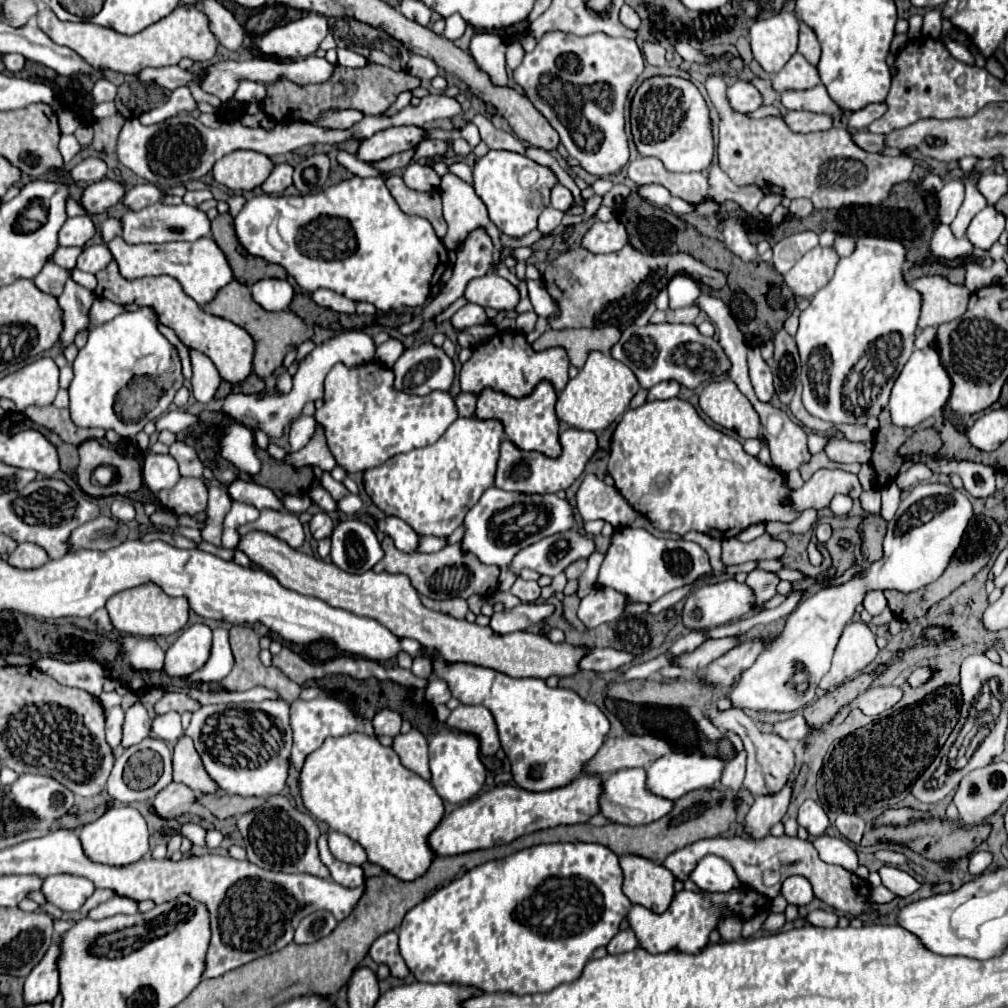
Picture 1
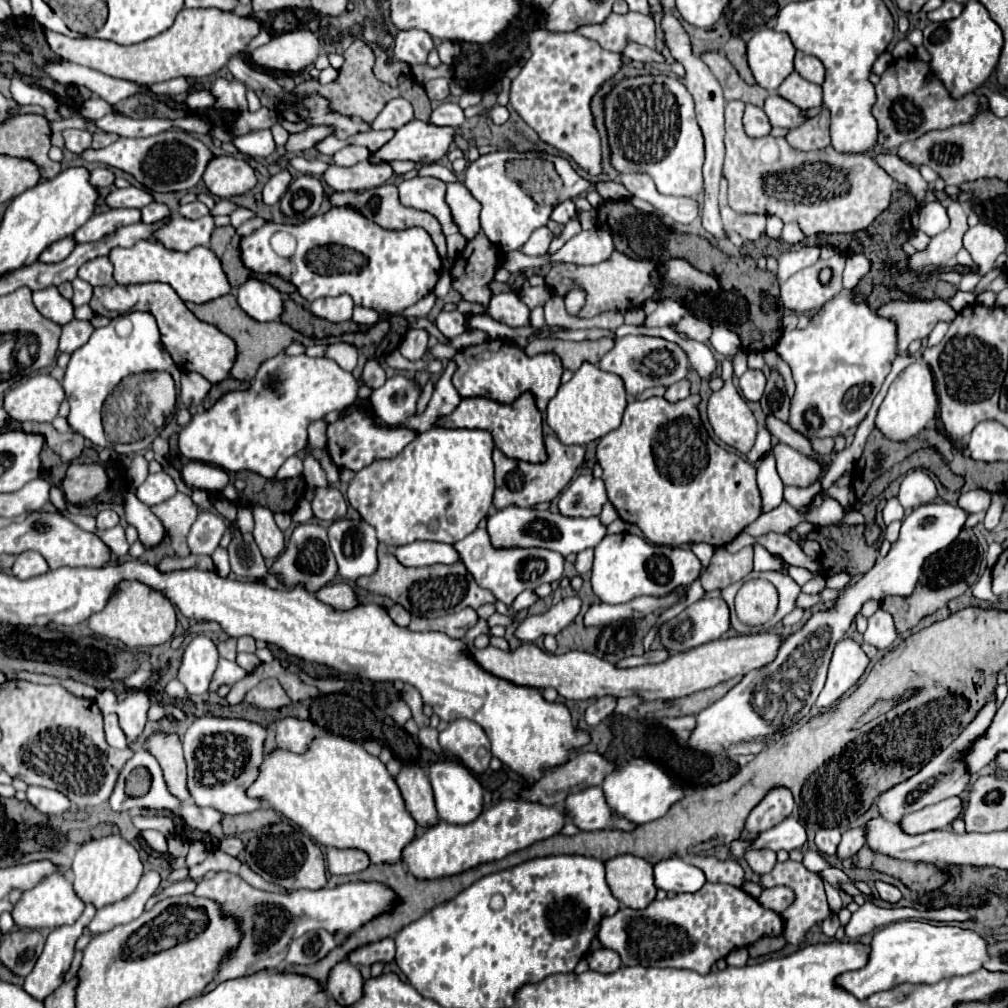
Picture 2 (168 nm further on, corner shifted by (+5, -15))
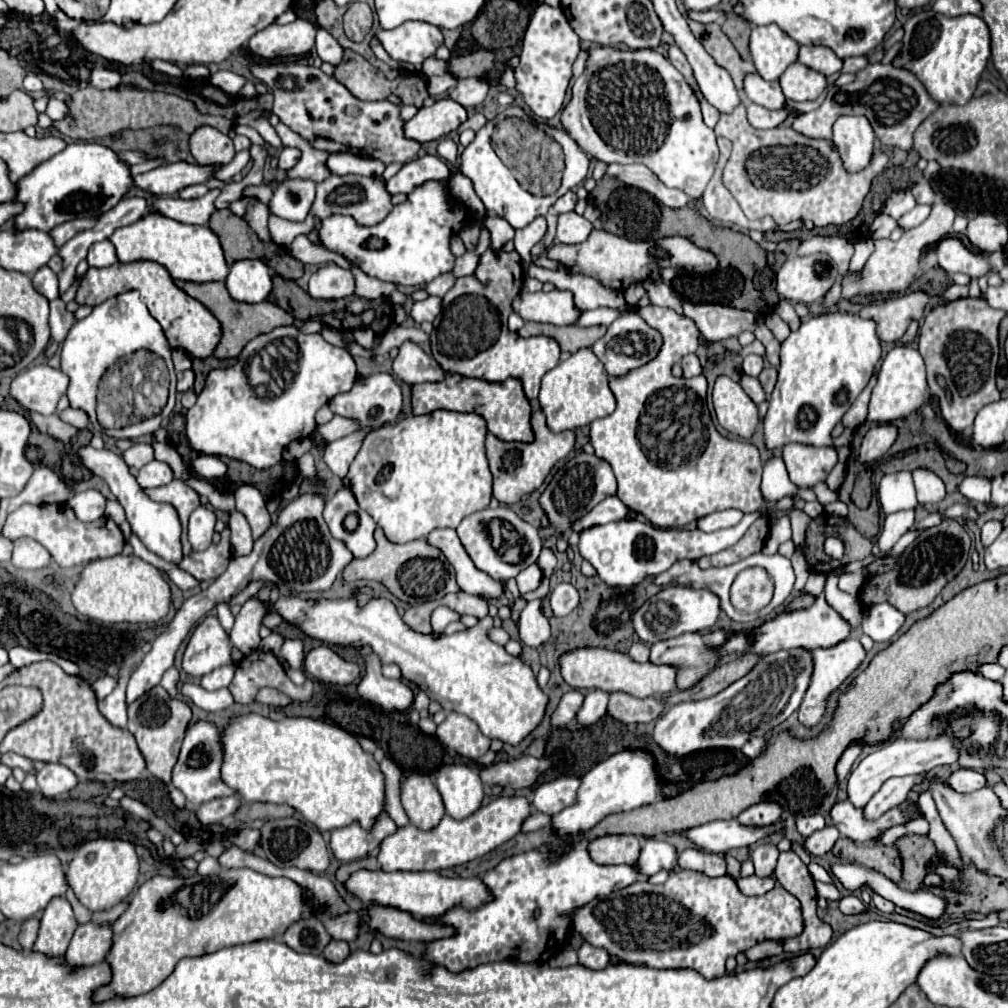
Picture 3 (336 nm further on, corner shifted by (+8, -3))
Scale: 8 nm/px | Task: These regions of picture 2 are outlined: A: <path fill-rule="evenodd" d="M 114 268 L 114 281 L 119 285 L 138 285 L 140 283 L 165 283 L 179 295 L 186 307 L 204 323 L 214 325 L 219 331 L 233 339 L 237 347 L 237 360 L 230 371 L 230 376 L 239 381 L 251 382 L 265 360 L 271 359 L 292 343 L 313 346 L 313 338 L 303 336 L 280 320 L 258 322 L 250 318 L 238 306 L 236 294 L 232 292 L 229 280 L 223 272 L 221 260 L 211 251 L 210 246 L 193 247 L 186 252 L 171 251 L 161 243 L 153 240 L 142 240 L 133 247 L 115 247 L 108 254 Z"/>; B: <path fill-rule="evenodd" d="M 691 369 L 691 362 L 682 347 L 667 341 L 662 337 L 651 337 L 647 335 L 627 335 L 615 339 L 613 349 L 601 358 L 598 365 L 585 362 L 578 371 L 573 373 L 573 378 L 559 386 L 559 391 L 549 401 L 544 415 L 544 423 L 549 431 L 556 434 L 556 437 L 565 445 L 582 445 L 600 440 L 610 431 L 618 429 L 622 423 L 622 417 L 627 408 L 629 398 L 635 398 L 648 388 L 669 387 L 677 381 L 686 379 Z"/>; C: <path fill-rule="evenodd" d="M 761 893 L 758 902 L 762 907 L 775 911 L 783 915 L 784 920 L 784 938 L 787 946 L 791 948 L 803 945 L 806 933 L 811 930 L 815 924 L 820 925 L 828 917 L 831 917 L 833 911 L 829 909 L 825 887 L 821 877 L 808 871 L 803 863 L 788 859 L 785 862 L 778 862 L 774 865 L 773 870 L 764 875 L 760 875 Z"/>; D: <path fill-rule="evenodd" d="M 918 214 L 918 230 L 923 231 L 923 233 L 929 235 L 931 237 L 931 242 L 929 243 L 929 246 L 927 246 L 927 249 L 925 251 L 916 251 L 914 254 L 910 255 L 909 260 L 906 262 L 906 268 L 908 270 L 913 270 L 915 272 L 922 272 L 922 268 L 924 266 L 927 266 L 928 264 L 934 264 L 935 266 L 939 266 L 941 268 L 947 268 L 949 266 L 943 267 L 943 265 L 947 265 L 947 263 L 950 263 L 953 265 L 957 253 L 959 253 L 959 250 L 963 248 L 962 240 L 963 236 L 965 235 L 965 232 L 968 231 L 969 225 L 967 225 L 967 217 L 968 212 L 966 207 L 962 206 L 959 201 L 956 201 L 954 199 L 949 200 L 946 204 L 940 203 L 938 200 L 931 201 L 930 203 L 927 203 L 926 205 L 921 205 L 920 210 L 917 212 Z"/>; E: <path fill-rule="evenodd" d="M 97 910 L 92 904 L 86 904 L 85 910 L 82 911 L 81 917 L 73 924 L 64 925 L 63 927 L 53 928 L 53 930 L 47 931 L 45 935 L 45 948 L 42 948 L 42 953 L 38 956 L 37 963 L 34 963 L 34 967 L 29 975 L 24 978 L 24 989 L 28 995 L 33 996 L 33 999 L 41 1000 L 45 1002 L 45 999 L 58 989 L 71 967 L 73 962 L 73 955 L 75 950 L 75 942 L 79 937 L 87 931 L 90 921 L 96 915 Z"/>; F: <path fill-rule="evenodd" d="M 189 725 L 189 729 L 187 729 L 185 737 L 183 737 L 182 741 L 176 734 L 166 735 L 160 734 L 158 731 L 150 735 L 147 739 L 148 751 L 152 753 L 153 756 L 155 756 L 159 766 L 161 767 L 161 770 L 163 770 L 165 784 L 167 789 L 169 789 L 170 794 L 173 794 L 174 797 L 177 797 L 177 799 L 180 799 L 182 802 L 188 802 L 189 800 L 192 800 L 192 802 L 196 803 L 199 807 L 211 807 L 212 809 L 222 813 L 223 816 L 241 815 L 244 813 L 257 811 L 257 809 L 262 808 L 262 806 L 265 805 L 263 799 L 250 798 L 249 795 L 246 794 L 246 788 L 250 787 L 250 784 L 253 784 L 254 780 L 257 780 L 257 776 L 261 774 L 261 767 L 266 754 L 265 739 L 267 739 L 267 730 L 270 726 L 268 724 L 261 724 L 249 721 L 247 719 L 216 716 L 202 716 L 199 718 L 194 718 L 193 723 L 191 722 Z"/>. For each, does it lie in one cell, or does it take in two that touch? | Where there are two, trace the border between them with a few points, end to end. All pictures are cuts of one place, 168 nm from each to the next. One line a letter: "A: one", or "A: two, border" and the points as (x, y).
A: two, border (232, 293), (222, 294), (217, 298), (200, 304), (190, 301), (185, 303)
B: two, border (598, 365), (602, 370), (613, 372), (622, 380), (629, 397)
C: two, border (763, 890), (772, 886), (786, 885), (793, 891), (794, 899), (783, 914)
D: two, border (946, 204), (949, 224), (946, 229), (938, 232), (932, 238)
E: one
F: two, border (182, 741), (181, 747), (187, 771), (186, 786), (191, 799)

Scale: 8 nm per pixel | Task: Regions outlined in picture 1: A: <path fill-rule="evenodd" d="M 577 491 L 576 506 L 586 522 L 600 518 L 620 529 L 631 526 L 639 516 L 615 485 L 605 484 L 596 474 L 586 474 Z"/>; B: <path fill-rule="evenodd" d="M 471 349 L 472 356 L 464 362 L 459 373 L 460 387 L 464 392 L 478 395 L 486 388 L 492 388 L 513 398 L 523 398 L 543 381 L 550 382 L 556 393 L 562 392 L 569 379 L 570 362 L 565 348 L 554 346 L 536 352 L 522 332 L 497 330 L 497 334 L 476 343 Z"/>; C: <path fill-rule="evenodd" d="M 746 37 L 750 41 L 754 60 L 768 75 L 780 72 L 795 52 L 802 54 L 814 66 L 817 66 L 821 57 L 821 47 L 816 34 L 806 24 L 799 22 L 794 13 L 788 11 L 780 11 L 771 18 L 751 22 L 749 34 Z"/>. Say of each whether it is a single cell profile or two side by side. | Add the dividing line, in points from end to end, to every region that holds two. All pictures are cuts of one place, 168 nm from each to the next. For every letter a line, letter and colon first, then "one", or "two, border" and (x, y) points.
A: one
B: one
C: two, border (800, 22), (798, 24), (797, 51)

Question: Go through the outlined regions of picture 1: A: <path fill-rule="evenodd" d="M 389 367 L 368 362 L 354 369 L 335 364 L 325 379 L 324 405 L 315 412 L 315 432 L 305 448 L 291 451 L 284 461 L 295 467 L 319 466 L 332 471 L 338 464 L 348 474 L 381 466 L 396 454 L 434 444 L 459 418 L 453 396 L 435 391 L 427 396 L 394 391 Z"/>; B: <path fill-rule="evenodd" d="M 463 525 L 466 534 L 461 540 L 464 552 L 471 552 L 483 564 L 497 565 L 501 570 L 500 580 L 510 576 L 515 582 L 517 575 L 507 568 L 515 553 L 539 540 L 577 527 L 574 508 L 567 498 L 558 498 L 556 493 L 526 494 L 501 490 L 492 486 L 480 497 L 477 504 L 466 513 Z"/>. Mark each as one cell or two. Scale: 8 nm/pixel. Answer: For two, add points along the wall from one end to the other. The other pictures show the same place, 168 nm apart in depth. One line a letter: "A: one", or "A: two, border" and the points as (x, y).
A: two, border (317, 423), (323, 428), (327, 447), (337, 463)
B: one

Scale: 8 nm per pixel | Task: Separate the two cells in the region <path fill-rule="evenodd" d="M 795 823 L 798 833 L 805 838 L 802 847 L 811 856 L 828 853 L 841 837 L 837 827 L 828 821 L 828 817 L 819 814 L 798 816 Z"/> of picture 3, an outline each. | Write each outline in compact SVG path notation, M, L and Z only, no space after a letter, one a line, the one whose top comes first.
M815 814L809 816L798 816L795 825L798 833L805 838L813 835L814 831L819 831L823 827L826 827L828 822L828 817Z
M828 822L826 827L819 831L814 831L813 835L805 837L802 847L811 856L822 856L832 850L832 847L840 837L837 827Z

